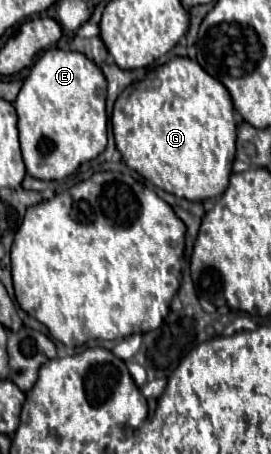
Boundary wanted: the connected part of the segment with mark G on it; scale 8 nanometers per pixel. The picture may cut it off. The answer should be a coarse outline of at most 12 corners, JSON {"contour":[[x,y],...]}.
{"contour":[[176,57],[124,89],[124,163],[188,201],[228,187],[232,97]]}

